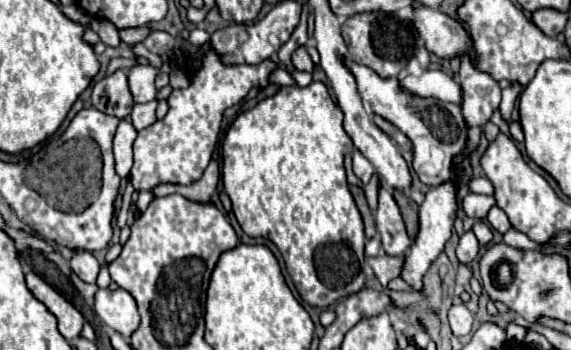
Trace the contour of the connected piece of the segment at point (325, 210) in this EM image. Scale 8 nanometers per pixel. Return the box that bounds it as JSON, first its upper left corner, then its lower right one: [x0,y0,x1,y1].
[221,82,367,308]

